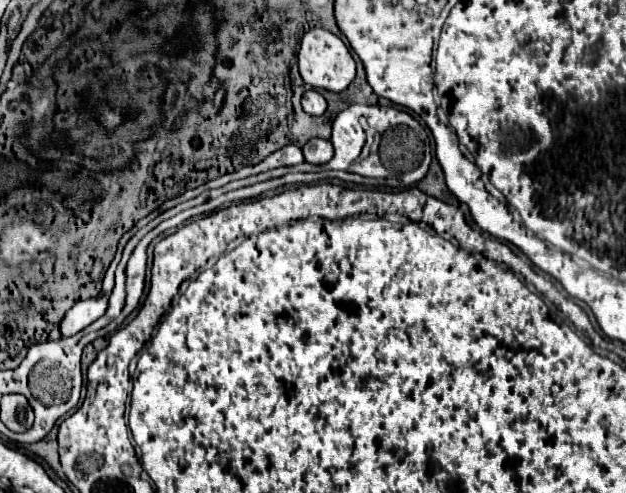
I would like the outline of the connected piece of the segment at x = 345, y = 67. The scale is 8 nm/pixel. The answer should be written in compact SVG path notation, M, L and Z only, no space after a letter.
M311 29L299 41L299 73L312 88L344 90L356 76L356 62L347 45L327 29Z

